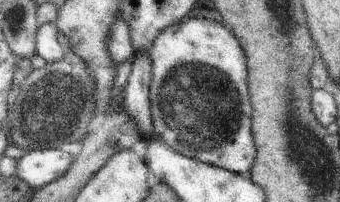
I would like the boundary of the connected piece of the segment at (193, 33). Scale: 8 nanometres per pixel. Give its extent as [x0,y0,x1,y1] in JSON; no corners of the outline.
[151,18,258,174]

